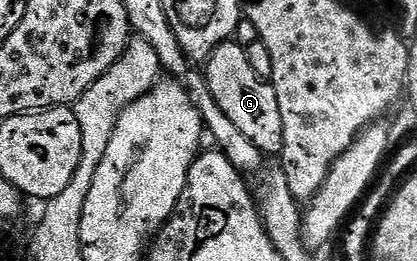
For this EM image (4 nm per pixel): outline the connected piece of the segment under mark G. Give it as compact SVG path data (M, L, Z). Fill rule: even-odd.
M235 39L225 40L208 55L202 71L208 80L210 94L214 94L214 102L222 106L226 118L258 146L258 150L265 154L283 153L284 131L282 130L282 110L278 110L278 98L276 90L271 83L258 74L250 66L247 47L242 43L236 44Z

